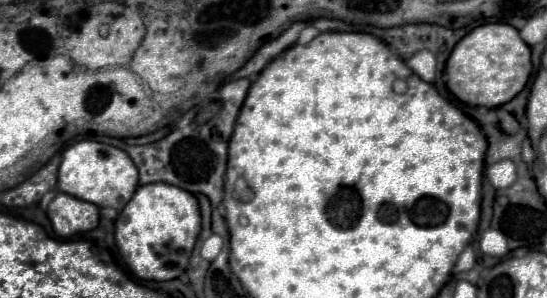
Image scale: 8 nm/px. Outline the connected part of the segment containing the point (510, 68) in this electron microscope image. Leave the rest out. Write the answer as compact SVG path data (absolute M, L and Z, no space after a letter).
M485 23L465 35L447 59L447 87L469 105L499 107L511 101L529 81L531 49L521 41L519 31L507 23Z

